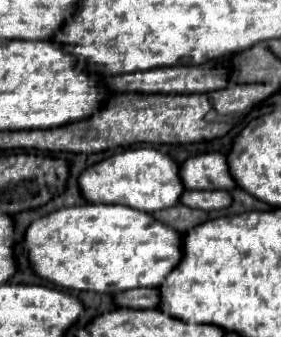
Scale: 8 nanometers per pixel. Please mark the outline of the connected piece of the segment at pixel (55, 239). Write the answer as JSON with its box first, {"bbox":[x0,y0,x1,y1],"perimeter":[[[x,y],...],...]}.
{"bbox":[24,205,182,293],"perimeter":[[[80,205],[52,211],[32,221],[24,233],[24,253],[32,271],[60,289],[118,293],[136,287],[158,287],[182,257],[182,235],[172,227],[154,221],[148,213],[124,205]]]}

